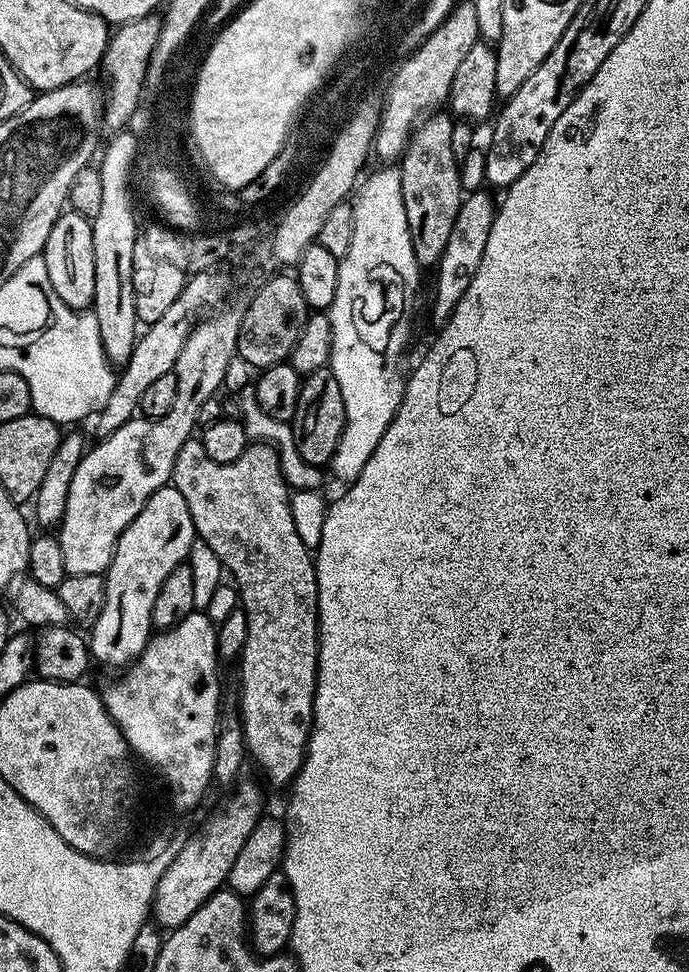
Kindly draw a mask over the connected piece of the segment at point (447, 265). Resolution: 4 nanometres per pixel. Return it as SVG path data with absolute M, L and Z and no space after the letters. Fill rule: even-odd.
M485 189L469 193L464 199L459 212L454 220L454 226L443 254L436 265L436 278L434 280L434 298L430 306L430 316L435 327L441 328L452 317L462 295L473 281L474 274L478 272L479 263L482 260L483 251L486 250L487 239L490 238L490 228L496 217L496 200Z

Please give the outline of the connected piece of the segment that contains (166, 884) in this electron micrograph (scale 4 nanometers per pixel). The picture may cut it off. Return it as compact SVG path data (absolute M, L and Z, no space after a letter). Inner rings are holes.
M241 779L225 796L228 797L224 805L201 826L197 836L189 835L182 850L178 850L178 858L166 866L166 874L162 874L158 882L151 915L161 929L182 926L182 922L202 906L202 902L225 887L230 866L234 866L234 858L238 858L238 850L242 850L246 838L250 838L250 830L254 830L256 823L265 815L264 796L252 780Z

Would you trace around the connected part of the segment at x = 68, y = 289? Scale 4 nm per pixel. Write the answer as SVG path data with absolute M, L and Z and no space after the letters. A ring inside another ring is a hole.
M61 212L54 222L54 230L50 230L50 238L46 238L42 255L54 294L58 294L66 306L77 310L91 309L94 298L94 234L91 219L81 212Z

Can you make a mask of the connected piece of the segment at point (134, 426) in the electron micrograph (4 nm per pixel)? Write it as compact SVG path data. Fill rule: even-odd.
M220 312L217 316L212 316L209 320L201 319L193 328L192 332L186 338L186 342L182 346L182 354L178 354L178 362L174 369L178 378L178 394L174 397L174 406L170 406L170 414L166 414L160 420L150 420L147 418L133 418L128 420L118 430L114 430L114 434L103 437L99 442L85 451L84 457L78 462L78 470L74 470L74 478L70 482L70 494L66 498L66 514L64 521L58 526L58 539L62 546L62 558L66 558L66 570L69 576L81 576L82 574L104 574L107 573L112 555L116 549L118 538L122 534L122 530L126 530L126 526L130 526L130 522L134 522L134 518L138 518L138 514L142 510L142 506L146 506L146 502L151 496L165 487L172 479L172 471L174 470L174 462L178 458L178 450L182 450L182 446L193 435L192 431L197 431L198 410L202 410L202 402L206 402L206 398L216 396L217 393L224 388L224 379L226 378L226 370L230 366L230 362L237 359L236 343L238 342L238 334L240 333L240 317L241 313L237 312Z

